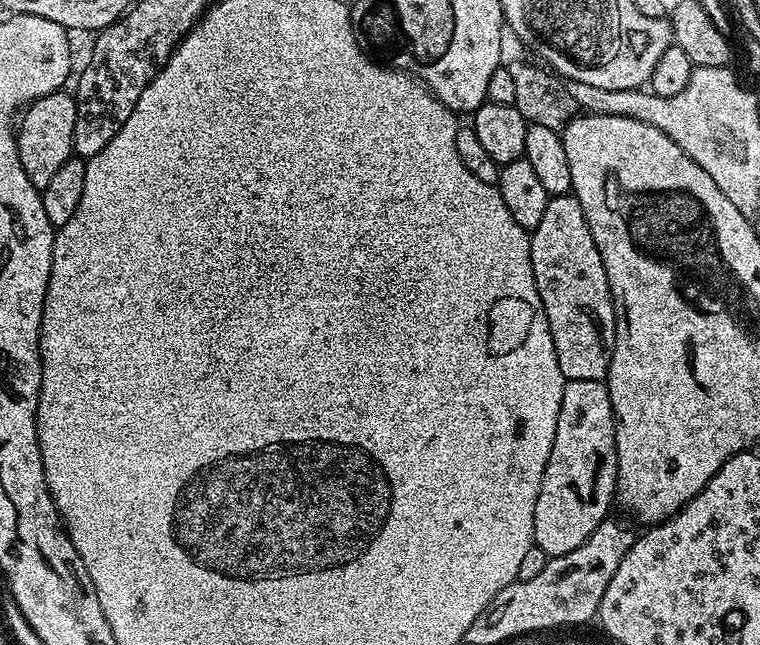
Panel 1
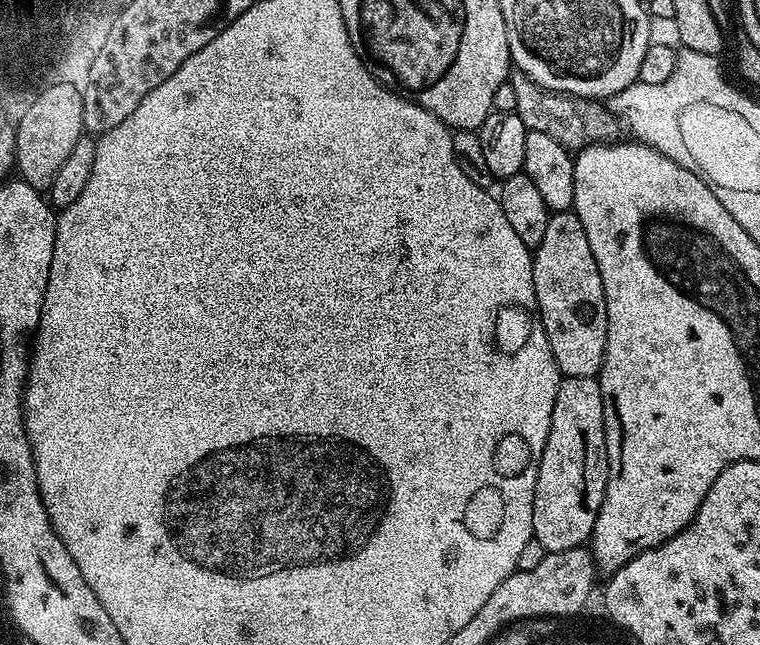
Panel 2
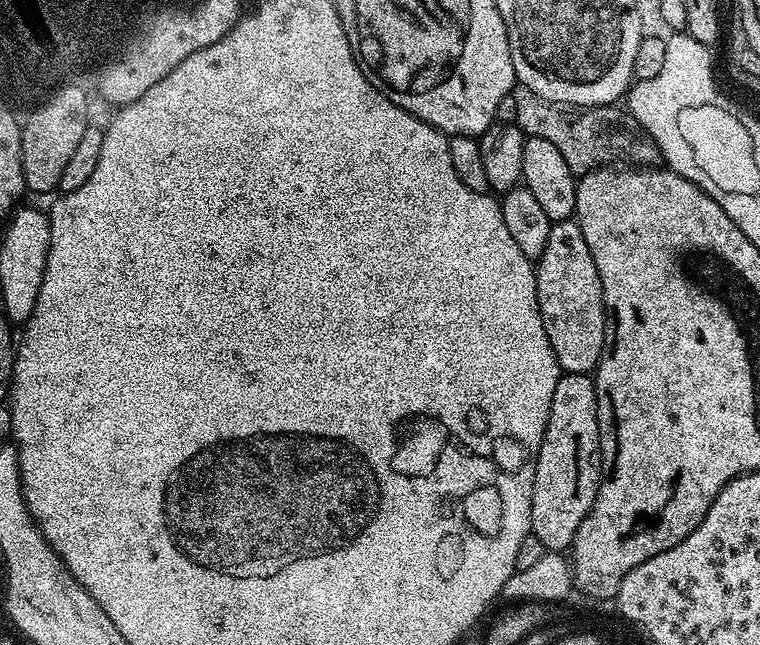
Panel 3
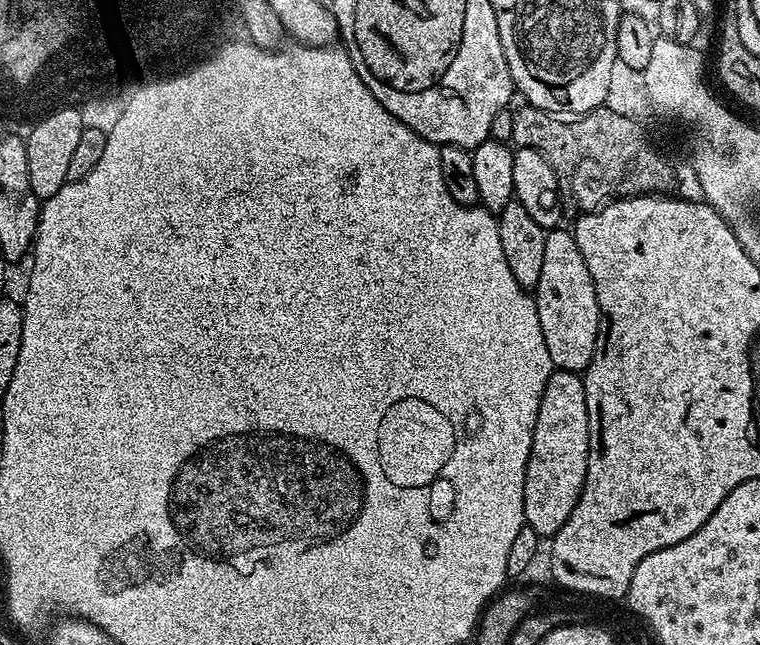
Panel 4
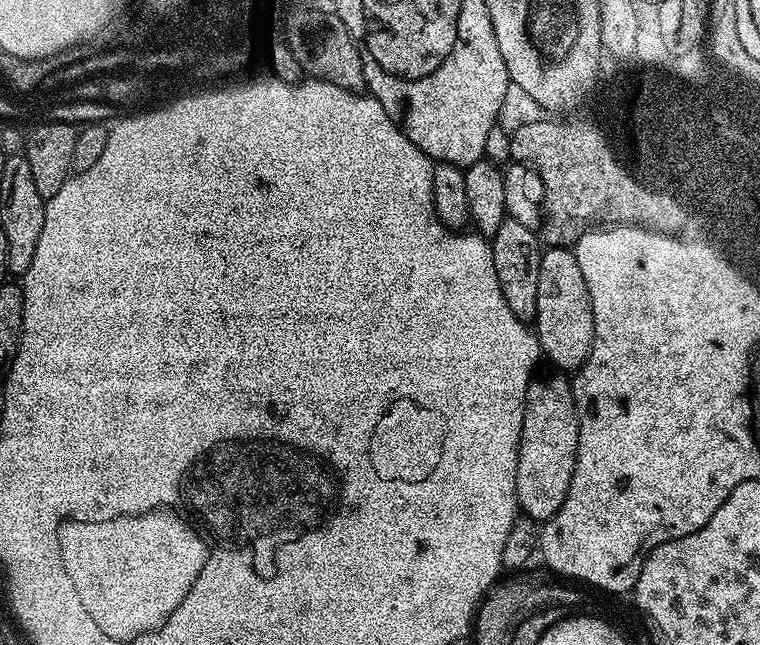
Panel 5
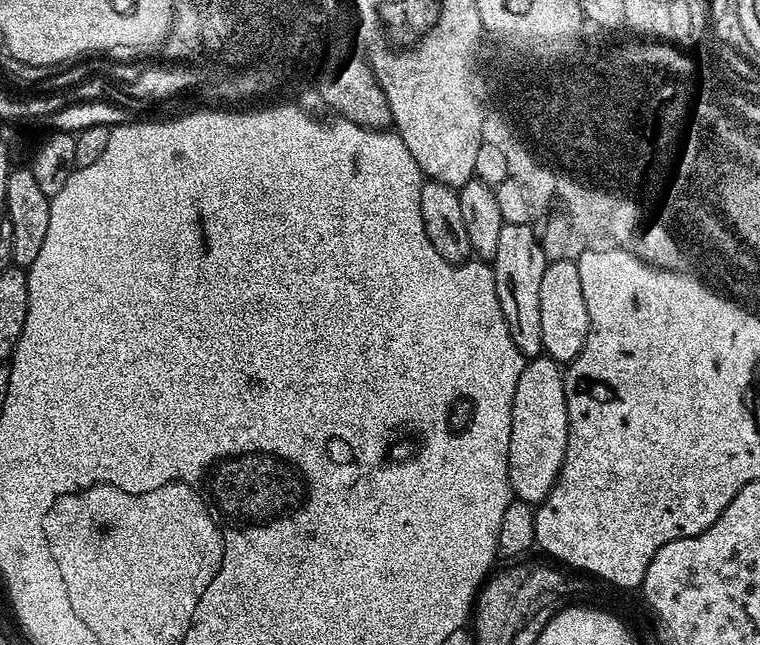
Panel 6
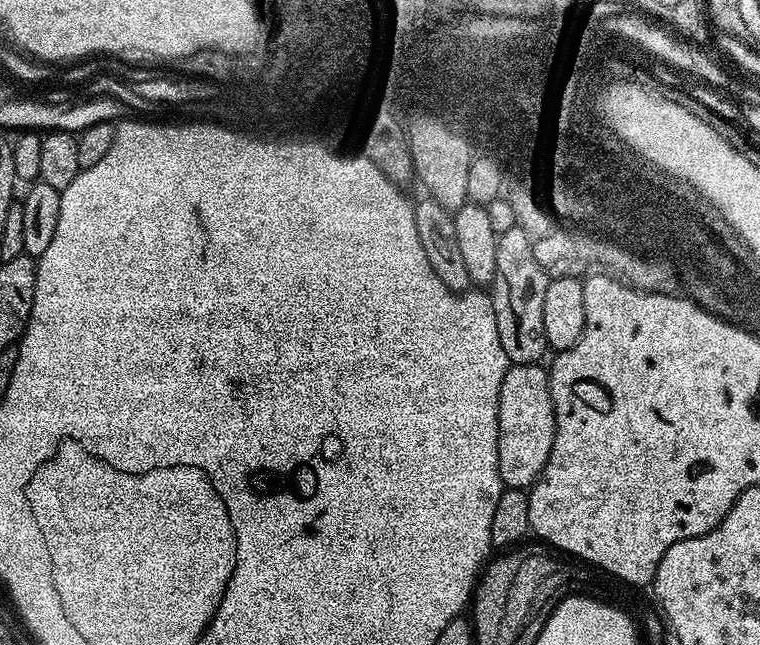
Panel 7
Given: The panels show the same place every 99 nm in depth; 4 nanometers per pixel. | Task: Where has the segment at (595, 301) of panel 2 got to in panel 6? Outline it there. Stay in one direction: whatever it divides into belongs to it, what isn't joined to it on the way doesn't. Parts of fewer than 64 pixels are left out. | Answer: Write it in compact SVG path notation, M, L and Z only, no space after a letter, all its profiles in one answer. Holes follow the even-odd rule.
M554 260L546 266L542 274L542 286L538 290L538 311L542 314L543 355L555 360L561 366L571 364L572 359L582 350L586 334L590 330L590 314L586 314L586 298L582 298L582 282L578 278L575 260Z

